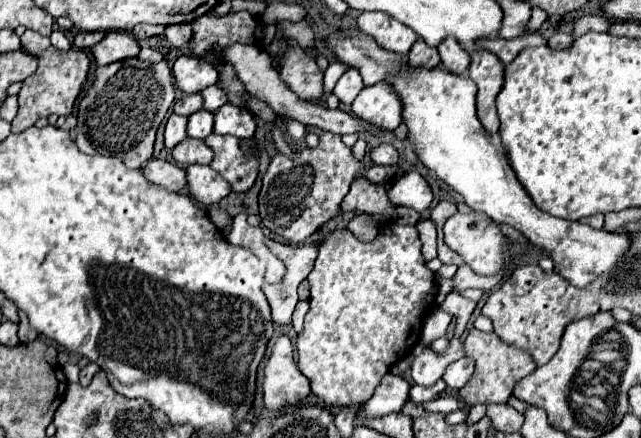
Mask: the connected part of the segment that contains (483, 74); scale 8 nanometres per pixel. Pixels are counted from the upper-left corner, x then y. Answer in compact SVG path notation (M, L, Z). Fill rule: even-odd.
M475 50L475 54L471 54L469 78L477 84L477 116L483 128L495 134L499 130L495 96L503 86L503 62L487 50Z

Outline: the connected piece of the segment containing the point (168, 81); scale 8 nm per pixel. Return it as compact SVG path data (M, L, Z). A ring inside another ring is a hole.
M139 58L113 62L97 68L95 84L79 104L77 128L87 134L95 146L103 146L109 154L123 158L127 168L143 168L153 156L155 132L171 108L173 98L173 76L165 60L159 64L147 64Z

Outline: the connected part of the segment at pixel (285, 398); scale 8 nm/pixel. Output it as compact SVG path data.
M281 336L265 364L265 406L271 412L279 412L289 406L299 406L311 398L311 382L305 378L295 360L293 344L287 336Z

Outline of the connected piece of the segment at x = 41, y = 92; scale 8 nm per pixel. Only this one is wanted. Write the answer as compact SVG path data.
M25 30L25 34L21 36L21 44L23 50L37 56L37 70L23 82L23 88L19 92L19 112L15 116L15 120L11 122L13 132L23 132L27 128L31 128L39 118L47 118L51 114L59 114L59 116L69 116L73 112L75 100L79 98L85 82L87 82L87 74L89 74L89 66L91 66L91 58L85 50L81 48L71 48L69 52L57 50L49 38L33 32L33 30Z

